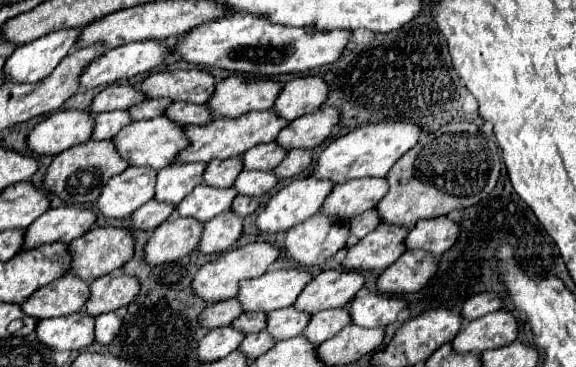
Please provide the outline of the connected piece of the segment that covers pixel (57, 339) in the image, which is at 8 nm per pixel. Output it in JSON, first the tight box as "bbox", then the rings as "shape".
{"bbox":[35,311,95,351],"shape":[[[83,311],[67,317],[43,319],[35,327],[35,339],[39,343],[57,351],[81,351],[93,343],[93,323],[95,319]]]}

